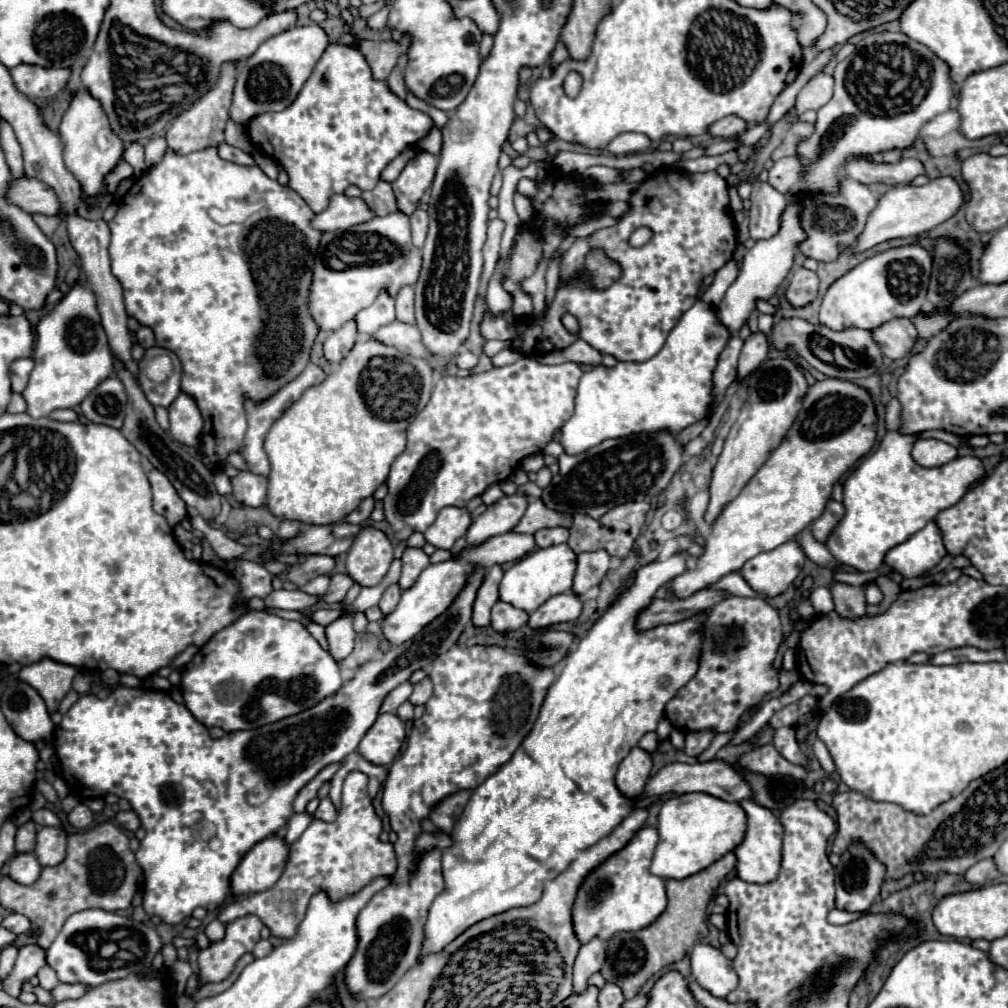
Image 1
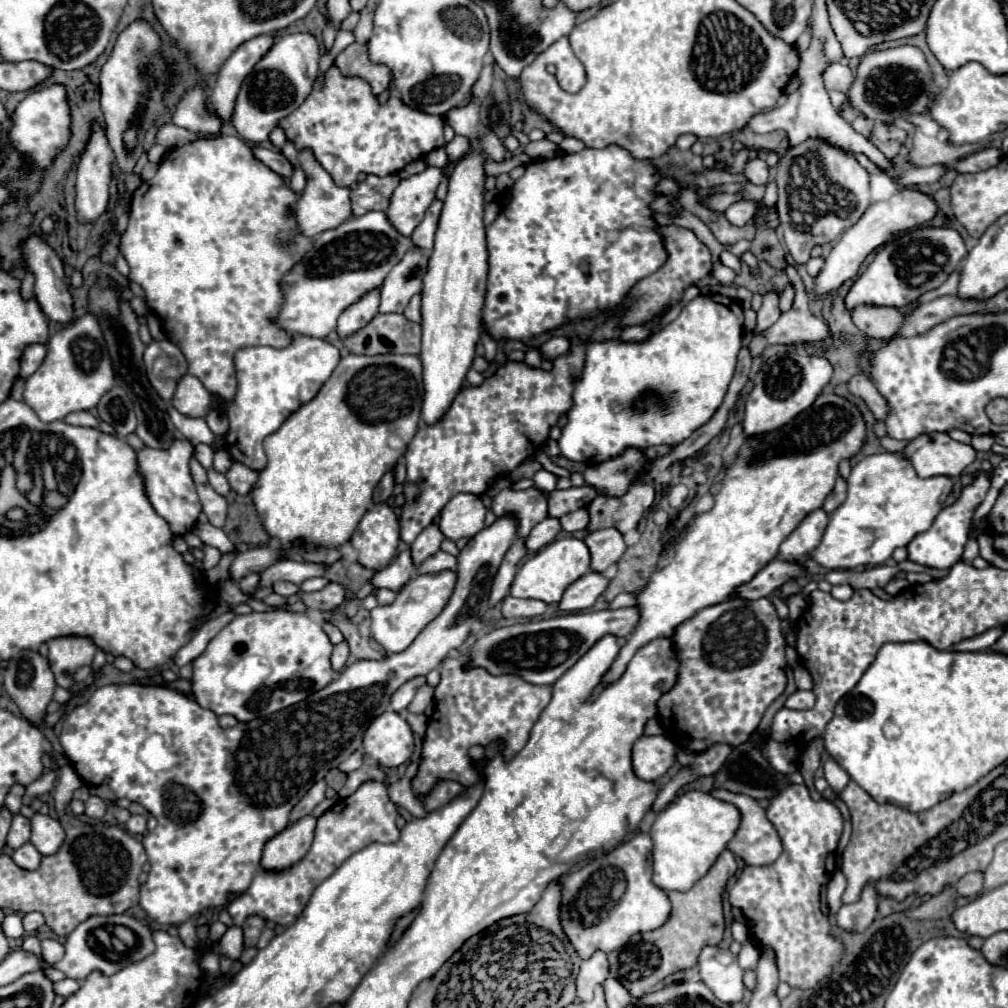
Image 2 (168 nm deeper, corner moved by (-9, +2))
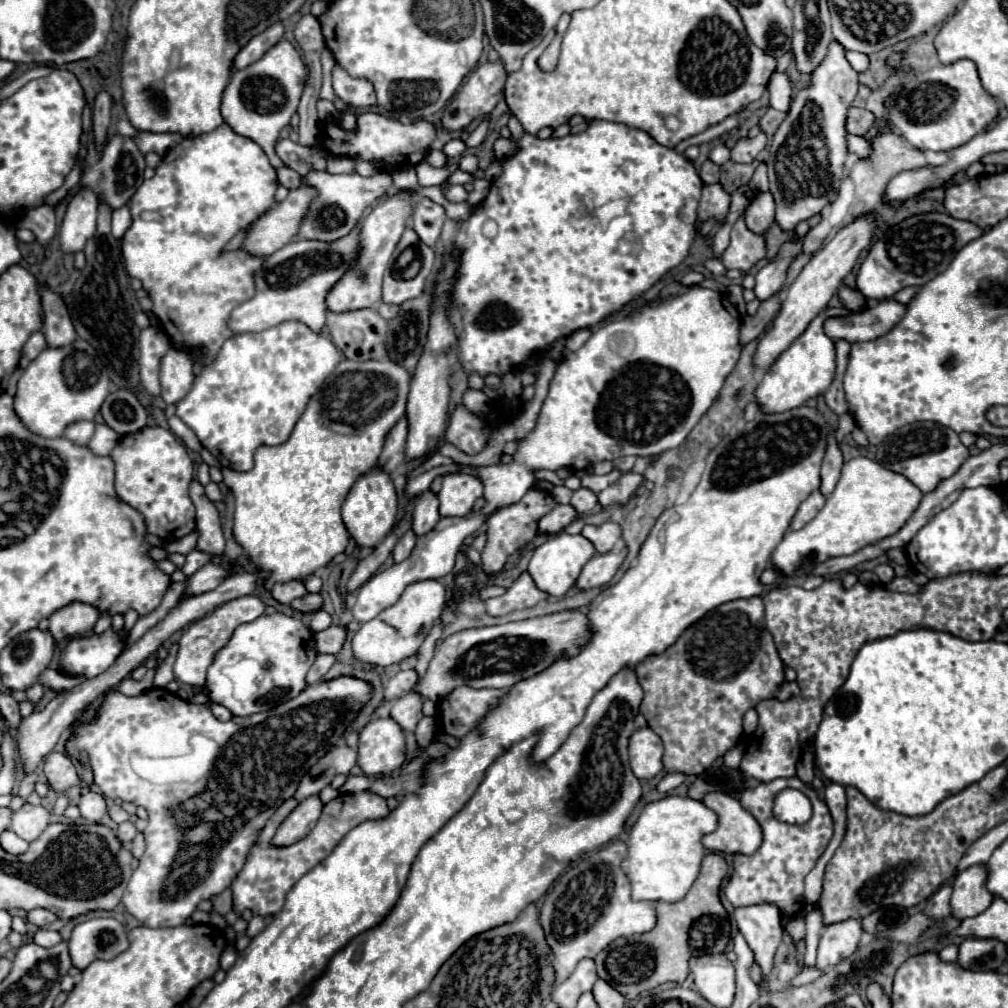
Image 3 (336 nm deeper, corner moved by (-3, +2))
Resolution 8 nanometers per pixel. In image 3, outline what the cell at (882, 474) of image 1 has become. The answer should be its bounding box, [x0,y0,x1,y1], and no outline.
[771,457,923,579]

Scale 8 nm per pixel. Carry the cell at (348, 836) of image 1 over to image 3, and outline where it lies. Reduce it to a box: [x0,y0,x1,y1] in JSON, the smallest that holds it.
[231,791,389,915]

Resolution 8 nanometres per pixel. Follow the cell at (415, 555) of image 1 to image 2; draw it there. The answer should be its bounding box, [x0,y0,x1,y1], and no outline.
[411,523,445,565]

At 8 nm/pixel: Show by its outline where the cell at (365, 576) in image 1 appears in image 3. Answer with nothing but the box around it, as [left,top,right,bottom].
[341,469,397,547]

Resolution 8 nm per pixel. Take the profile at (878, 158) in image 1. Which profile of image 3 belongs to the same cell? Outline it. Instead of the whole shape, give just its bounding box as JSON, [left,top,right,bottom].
[847,107,875,137]

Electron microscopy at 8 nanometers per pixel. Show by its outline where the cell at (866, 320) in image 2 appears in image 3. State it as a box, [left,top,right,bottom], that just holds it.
[839,287,867,313]

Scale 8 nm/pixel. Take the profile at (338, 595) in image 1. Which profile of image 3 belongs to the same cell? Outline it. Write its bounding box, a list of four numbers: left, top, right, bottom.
[291,593,323,613]

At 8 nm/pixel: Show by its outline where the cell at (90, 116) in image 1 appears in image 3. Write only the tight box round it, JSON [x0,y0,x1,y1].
[59,187,97,253]

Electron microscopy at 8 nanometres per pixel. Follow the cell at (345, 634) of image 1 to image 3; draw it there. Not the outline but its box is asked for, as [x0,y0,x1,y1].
[307,655,335,685]

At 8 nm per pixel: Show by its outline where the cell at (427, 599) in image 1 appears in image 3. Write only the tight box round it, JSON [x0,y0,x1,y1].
[353,579,447,667]

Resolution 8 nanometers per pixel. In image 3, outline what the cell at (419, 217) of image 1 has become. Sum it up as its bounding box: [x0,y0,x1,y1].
[413,197,445,249]

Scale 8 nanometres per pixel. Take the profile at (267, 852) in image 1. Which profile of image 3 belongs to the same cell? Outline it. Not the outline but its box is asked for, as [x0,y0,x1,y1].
[271,797,323,847]

